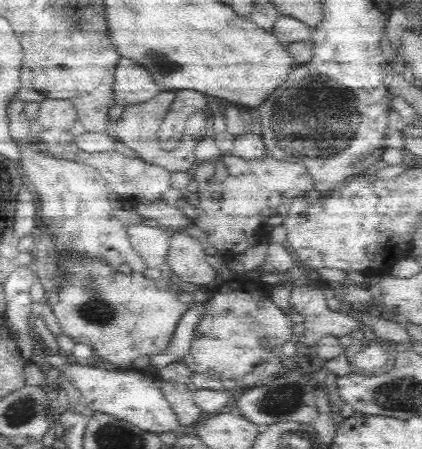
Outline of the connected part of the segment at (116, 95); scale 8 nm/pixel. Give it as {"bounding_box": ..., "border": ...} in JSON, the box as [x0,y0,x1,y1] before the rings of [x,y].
{"bounding_box":[112,60,158,106],"border":[[[120,60],[114,72],[114,86],[112,86],[113,103],[116,106],[134,106],[142,104],[152,97],[158,96],[158,88],[142,68],[136,68],[128,60]]]}

